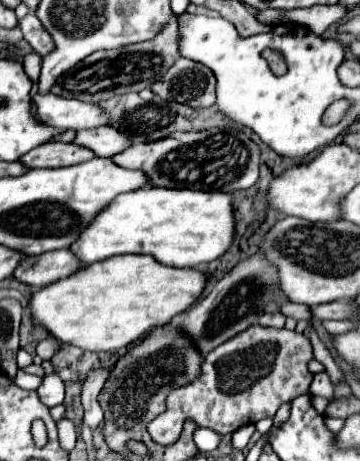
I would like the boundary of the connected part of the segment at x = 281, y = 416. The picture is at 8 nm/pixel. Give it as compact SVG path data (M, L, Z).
M290 402L283 404L276 413L275 417L273 418L273 425L271 429L266 433L266 436L262 436L260 440L268 440L268 436L272 433L272 430L276 430L282 422L285 422L288 419L290 414Z

